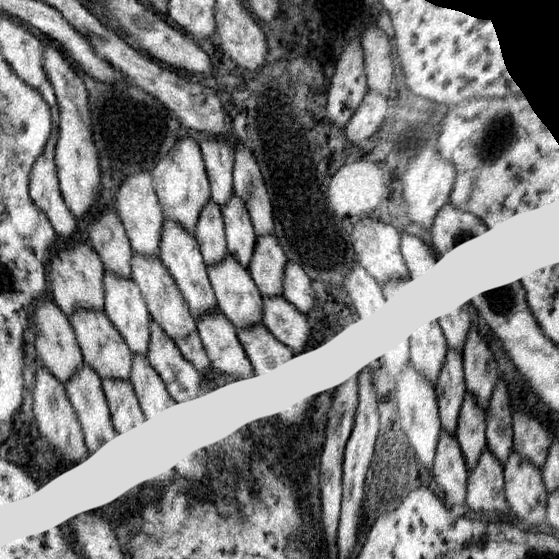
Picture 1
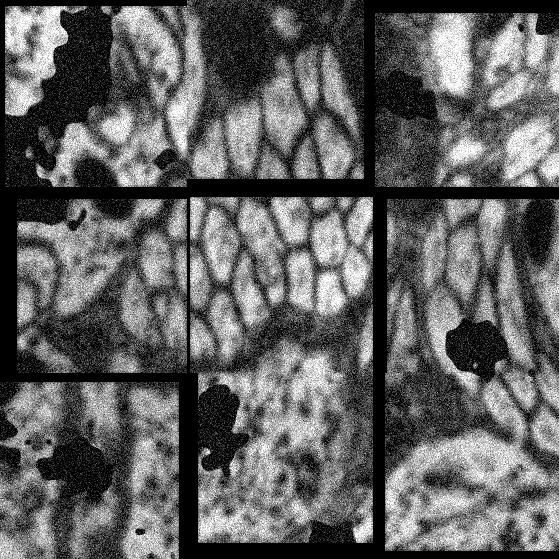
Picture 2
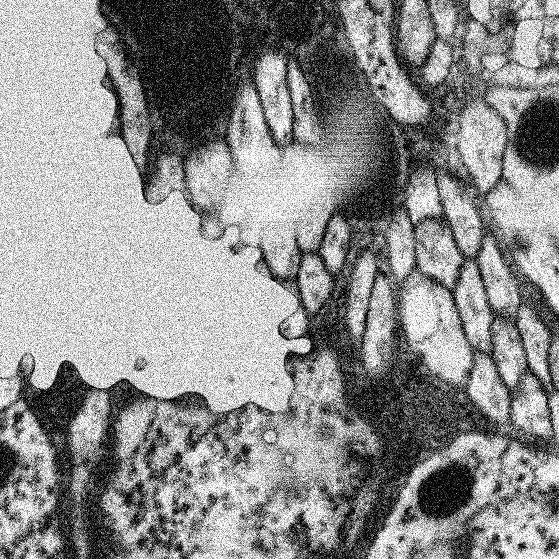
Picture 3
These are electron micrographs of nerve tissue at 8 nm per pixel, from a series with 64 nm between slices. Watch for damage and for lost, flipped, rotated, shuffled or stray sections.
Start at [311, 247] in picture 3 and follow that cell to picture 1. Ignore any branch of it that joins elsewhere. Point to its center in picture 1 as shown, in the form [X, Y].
[266, 272]

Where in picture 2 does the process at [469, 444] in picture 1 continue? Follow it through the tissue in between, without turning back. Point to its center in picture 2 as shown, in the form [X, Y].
[518, 377]

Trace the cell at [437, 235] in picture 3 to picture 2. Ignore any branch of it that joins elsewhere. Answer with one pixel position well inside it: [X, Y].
[463, 264]

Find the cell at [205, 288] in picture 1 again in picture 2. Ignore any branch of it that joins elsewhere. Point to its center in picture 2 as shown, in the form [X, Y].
[289, 204]

